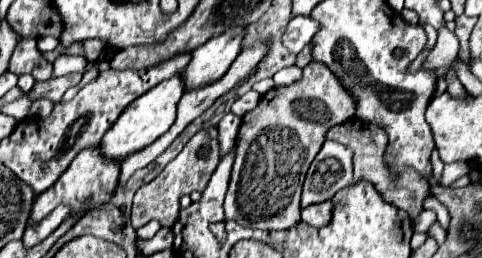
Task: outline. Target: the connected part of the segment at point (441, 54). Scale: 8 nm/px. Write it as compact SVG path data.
M442 26L438 30L438 42L434 50L428 54L428 58L424 60L422 70L434 70L450 64L454 58L458 58L458 46L460 46L458 38L446 26Z

